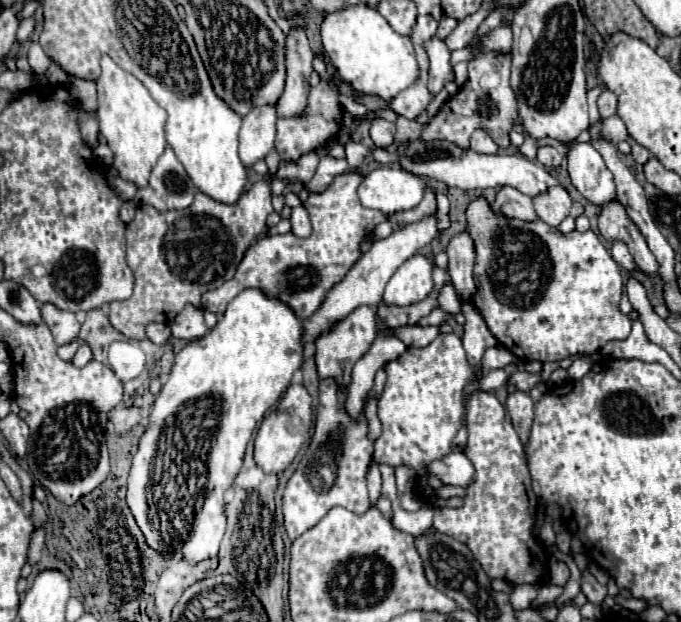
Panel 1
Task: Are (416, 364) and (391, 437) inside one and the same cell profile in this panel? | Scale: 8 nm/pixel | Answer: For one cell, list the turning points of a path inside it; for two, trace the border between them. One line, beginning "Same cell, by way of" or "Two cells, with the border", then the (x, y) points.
Same cell, by way of (410, 368), (414, 402), (387, 425), (388, 434)

